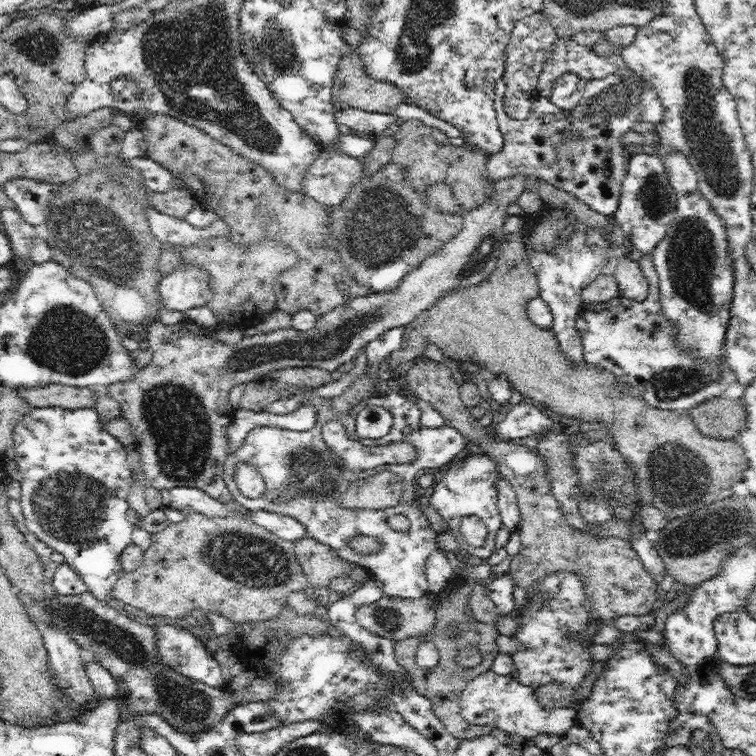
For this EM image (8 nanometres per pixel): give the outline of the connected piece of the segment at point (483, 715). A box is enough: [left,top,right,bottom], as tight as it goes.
[460,670,577,739]

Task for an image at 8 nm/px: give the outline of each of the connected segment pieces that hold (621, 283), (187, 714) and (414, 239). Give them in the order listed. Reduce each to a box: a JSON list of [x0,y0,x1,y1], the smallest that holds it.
[[615,257,648,302],[19,590,236,735],[330,119,489,294]]

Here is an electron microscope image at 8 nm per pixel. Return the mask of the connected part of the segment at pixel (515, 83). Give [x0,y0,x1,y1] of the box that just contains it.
[502,11,557,120]

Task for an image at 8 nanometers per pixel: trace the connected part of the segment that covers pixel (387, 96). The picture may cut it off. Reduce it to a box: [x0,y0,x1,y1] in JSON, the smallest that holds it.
[332,26,403,114]

